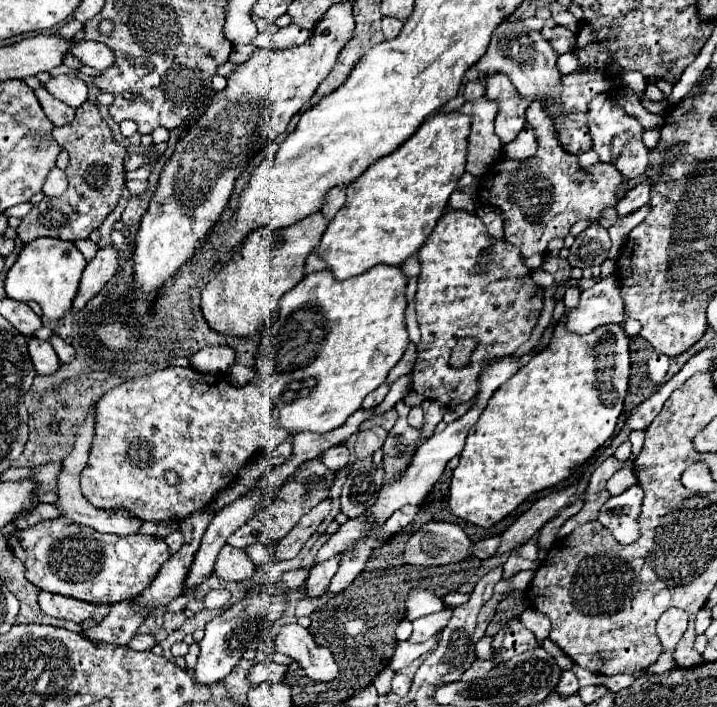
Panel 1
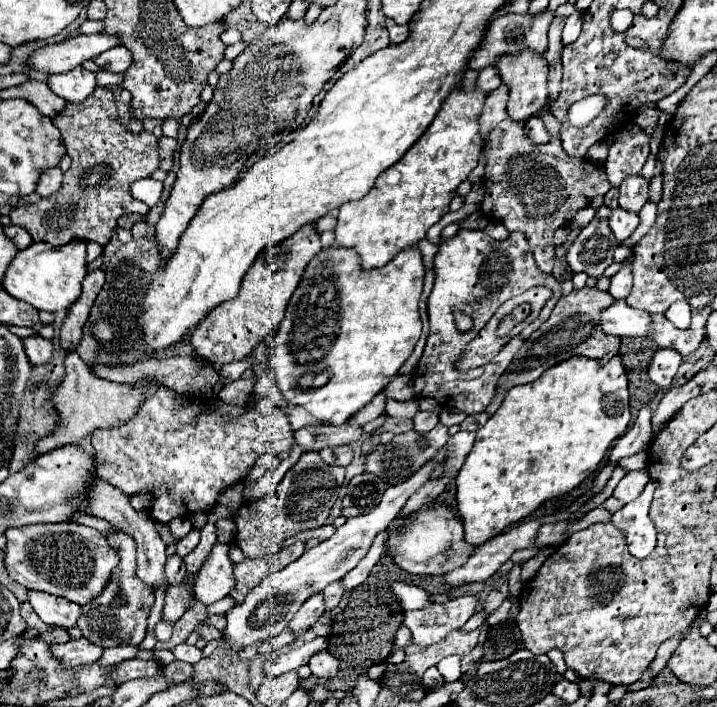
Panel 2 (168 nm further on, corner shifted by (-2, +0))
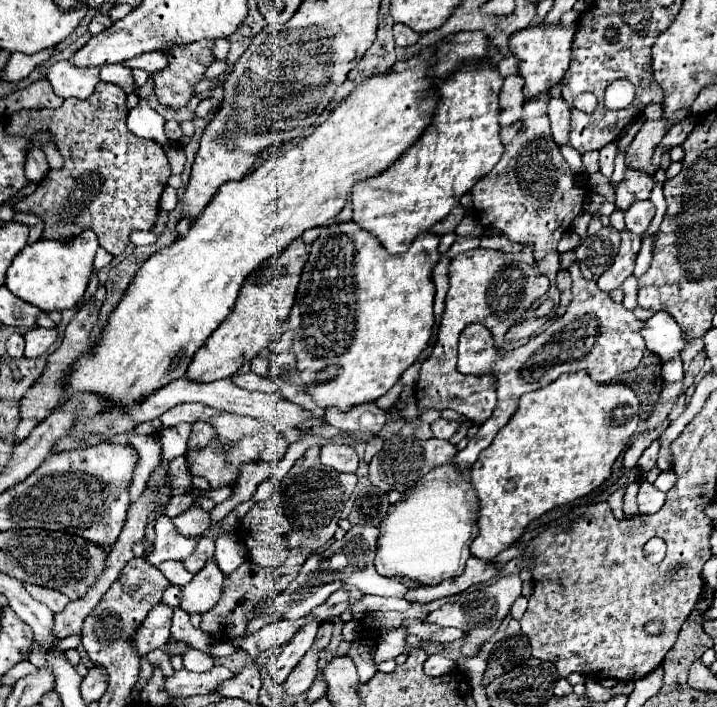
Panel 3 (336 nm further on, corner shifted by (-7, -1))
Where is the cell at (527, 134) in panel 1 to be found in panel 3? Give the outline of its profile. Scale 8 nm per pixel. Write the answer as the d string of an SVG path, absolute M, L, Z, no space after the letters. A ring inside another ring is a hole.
M561 145L559 149L561 149L561 155L565 157L565 161L569 163L569 167L571 167L577 175L587 175L585 169L583 169L583 165L581 165L581 155L579 155L571 145Z

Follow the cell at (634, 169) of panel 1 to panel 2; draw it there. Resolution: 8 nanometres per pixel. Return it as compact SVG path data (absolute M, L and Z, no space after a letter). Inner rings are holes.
M642 176L626 178L622 182L618 202L620 202L620 208L638 214L642 206L648 202L648 182Z

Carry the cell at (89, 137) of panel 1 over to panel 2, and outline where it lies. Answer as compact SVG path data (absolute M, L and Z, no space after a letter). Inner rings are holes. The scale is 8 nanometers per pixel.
M96 86L92 96L88 96L84 102L78 102L78 104L68 102L66 108L62 112L58 112L56 118L52 118L52 122L62 134L66 152L72 158L72 168L64 174L62 188L58 190L58 194L50 194L34 204L26 204L26 206L22 204L22 206L12 208L10 220L12 220L12 224L24 226L30 232L30 236L34 238L34 242L48 242L56 248L64 246L72 240L98 242L98 244L106 246L120 216L124 216L124 214L142 214L144 216L150 210L144 202L136 200L130 194L130 184L140 178L150 178L158 170L158 164L160 164L158 140L152 132L146 132L146 130L142 130L140 134L128 132L118 120L114 92L104 86Z

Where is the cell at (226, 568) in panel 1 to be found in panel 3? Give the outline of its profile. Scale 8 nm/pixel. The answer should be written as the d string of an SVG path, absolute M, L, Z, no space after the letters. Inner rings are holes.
M209 559L207 565L193 577L191 583L183 585L181 607L187 613L205 613L221 599L225 573L217 567L215 559Z

